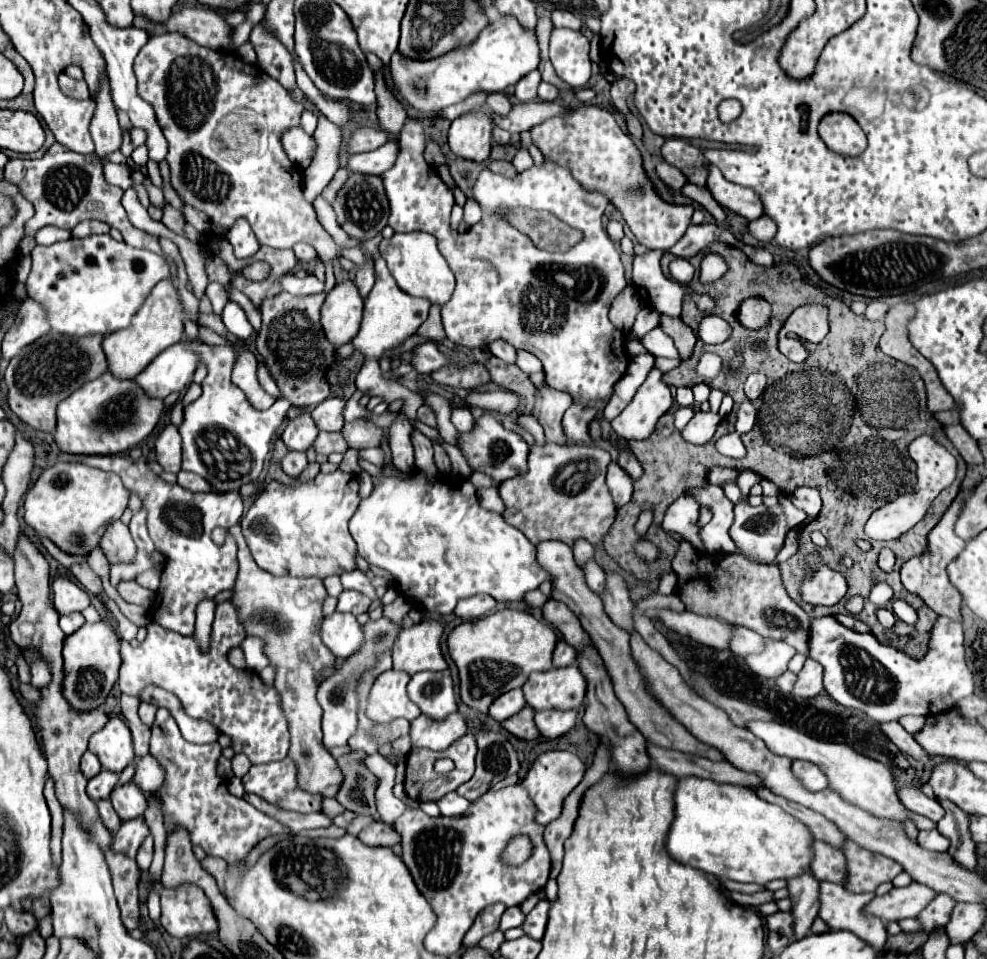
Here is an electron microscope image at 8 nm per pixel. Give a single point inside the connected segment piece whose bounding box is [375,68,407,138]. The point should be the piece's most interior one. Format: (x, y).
(392, 114)

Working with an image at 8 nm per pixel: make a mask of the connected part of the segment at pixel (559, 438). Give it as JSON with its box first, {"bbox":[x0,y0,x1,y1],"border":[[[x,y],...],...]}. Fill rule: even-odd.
{"bbox":[531,384,573,444],"border":[[[543,384],[535,392],[535,406],[531,414],[539,420],[539,424],[545,428],[547,442],[555,444],[567,444],[567,438],[563,438],[561,418],[565,410],[573,404],[573,398],[567,392],[555,390],[549,384]]]}

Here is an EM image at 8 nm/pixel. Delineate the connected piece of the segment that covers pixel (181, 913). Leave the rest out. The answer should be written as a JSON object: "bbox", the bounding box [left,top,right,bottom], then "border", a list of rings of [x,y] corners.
{"bbox":[161,882,219,938],"border":[[[189,882],[161,890],[161,926],[175,938],[197,938],[203,932],[209,934],[219,928],[209,898],[199,886]]]}

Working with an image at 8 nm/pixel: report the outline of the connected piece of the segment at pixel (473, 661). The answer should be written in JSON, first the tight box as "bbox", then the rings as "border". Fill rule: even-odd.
{"bbox":[447,610,557,712],"border":[[[501,610],[473,622],[461,622],[447,638],[449,656],[459,670],[461,700],[473,710],[487,712],[497,696],[523,686],[527,674],[551,670],[555,644],[557,636],[549,624],[519,610]]]}

